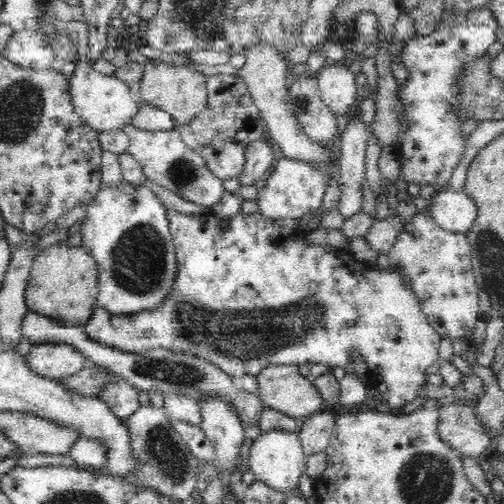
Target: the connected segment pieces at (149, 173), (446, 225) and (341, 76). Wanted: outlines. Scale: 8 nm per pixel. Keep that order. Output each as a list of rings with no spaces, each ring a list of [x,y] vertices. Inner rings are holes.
[[[132,125],[124,128],[124,133],[129,137],[127,153],[135,158],[144,175],[152,182],[172,190],[183,199],[206,207],[218,204],[223,198],[225,193],[222,187],[223,181],[210,172],[200,155],[188,149],[188,146],[181,140],[178,130],[148,131]]]
[[[450,187],[430,199],[428,210],[440,228],[464,234],[469,232],[468,228],[474,224],[477,214],[474,199],[465,191],[456,192]]]
[[[334,63],[321,67],[316,72],[321,100],[329,107],[333,116],[350,116],[350,108],[358,104],[356,97],[355,75],[348,69],[347,63]]]

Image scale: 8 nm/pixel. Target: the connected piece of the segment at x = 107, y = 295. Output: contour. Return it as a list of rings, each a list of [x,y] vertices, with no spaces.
[[[125,181],[118,188],[100,189],[87,203],[86,212],[79,233],[82,237],[81,246],[88,249],[98,263],[99,292],[96,305],[112,315],[138,315],[142,311],[153,311],[161,307],[175,287],[179,267],[167,209],[162,200],[152,190]]]

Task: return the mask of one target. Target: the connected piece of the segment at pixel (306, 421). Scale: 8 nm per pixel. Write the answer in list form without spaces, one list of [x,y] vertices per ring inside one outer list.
[[[322,411],[301,419],[300,444],[304,452],[304,464],[308,454],[326,451],[335,427],[337,411],[325,414]]]

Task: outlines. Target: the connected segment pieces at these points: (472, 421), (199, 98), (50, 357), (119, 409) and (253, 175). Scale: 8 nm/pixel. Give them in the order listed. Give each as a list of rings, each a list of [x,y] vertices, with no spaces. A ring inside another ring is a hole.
[[[457,402],[443,408],[440,413],[438,437],[462,458],[481,460],[492,446],[490,435],[478,423],[476,409]]]
[[[151,53],[149,55],[153,55],[153,60],[144,66],[140,100],[172,115],[178,128],[189,124],[207,108],[209,98],[207,76],[198,72],[198,70],[194,70],[194,68],[170,65],[168,59],[163,56]]]
[[[33,344],[30,352],[24,357],[32,372],[45,380],[68,378],[89,365],[89,360],[68,344]]]
[[[102,367],[102,369],[108,375],[109,380],[96,397],[102,399],[110,411],[125,423],[142,406],[138,400],[138,389],[109,368]]]
[[[265,139],[256,140],[254,144],[248,146],[245,156],[244,171],[238,178],[243,186],[252,186],[271,170],[273,150]]]

